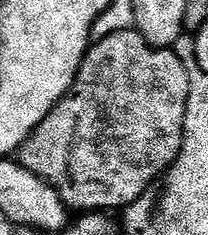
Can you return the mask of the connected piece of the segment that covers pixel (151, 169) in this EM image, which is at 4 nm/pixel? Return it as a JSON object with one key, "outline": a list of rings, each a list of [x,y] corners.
{"outline":[[[135,28],[115,32],[86,50],[72,91],[23,143],[19,151],[20,164],[55,188],[70,211],[120,211],[151,189],[153,181],[160,179],[179,156],[188,103],[189,73],[172,49],[152,46]]]}

